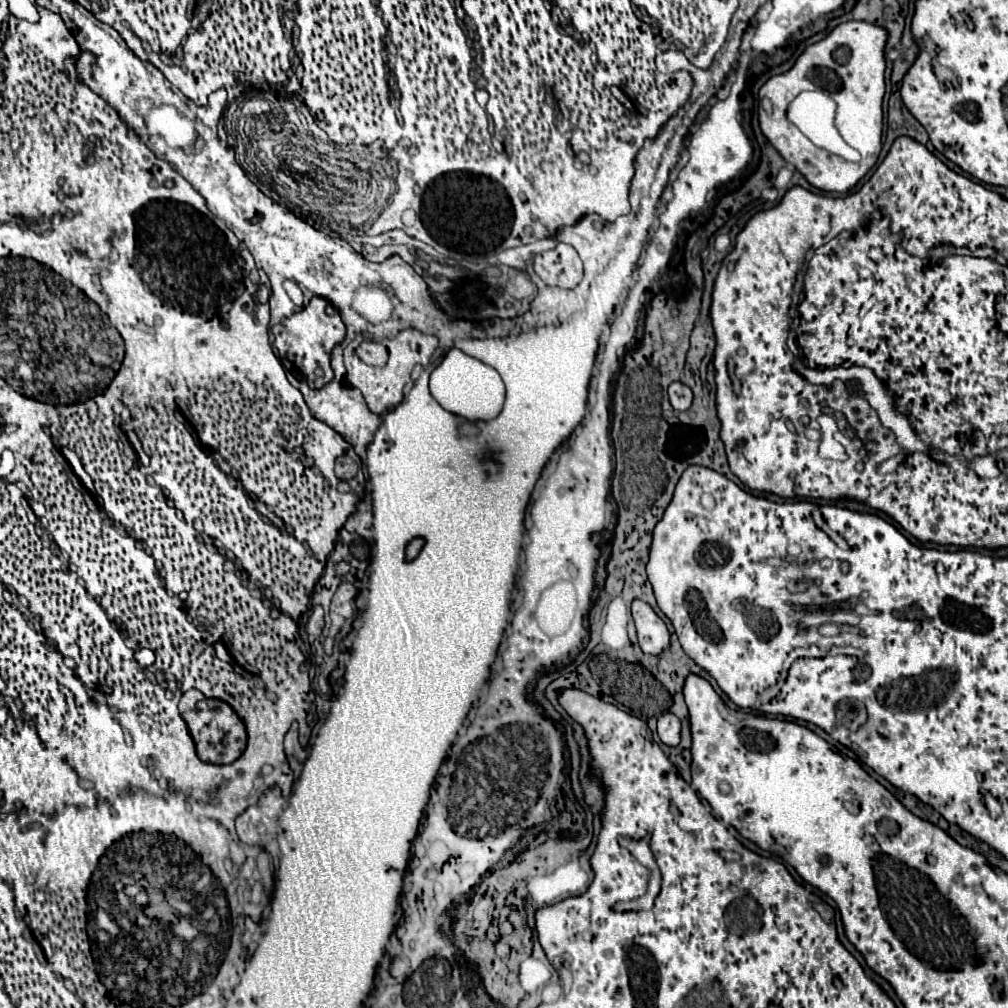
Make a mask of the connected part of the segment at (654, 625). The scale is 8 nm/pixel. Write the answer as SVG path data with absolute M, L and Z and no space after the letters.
M644 601L632 603L632 617L638 629L638 641L644 653L660 655L670 645L670 633L664 621L652 611L652 607Z

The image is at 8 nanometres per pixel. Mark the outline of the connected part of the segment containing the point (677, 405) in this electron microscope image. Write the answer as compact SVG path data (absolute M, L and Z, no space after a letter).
M674 381L670 387L670 403L676 411L686 411L692 405L692 389L688 385L684 385L682 381Z

